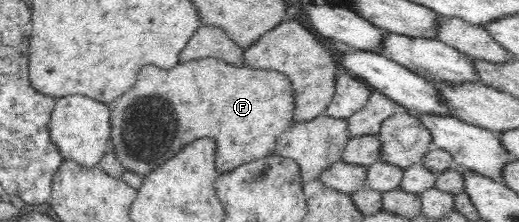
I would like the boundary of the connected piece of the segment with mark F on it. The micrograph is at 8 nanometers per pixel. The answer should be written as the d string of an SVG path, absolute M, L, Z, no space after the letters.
M213 56L181 63L171 69L145 66L139 70L135 87L107 103L107 106L111 122L110 150L125 169L142 177L177 155L187 143L201 137L215 137L219 173L269 156L277 137L289 129L295 115L293 86L287 75L275 70L236 66Z

